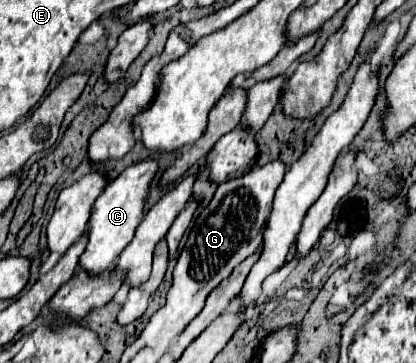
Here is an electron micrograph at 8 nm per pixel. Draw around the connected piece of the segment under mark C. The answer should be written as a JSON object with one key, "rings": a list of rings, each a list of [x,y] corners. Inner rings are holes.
{"rings":[[[143,159],[139,163],[133,163],[127,167],[117,179],[109,181],[101,197],[95,201],[93,215],[89,219],[89,243],[85,253],[81,255],[79,267],[89,273],[101,273],[107,271],[119,253],[129,245],[133,239],[143,215],[145,215],[145,203],[151,191],[151,181],[159,169],[159,163],[155,159]]]}

